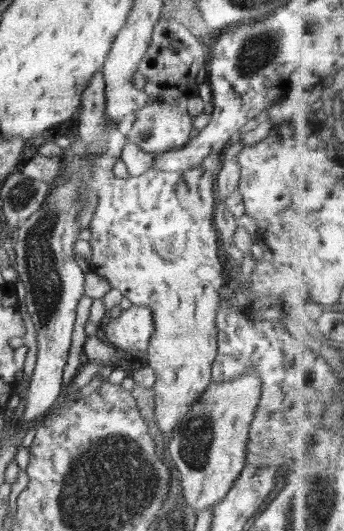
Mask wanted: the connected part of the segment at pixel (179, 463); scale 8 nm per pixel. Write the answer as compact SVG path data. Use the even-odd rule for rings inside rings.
M254 371L226 383L212 380L189 412L173 426L173 436L167 444L168 455L181 473L181 492L185 503L195 510L195 514L199 515L201 510L221 502L245 468L245 445L261 391L262 380Z

